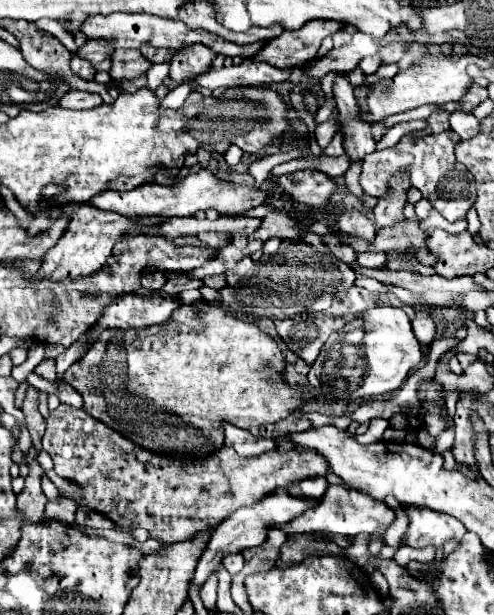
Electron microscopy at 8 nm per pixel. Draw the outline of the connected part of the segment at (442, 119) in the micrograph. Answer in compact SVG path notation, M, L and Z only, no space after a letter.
M436 111L436 113L432 113L430 117L428 117L428 123L430 123L430 127L426 127L426 131L424 133L440 133L440 131L446 131L450 125L448 125L448 117L450 117L450 113L446 113L446 111Z

